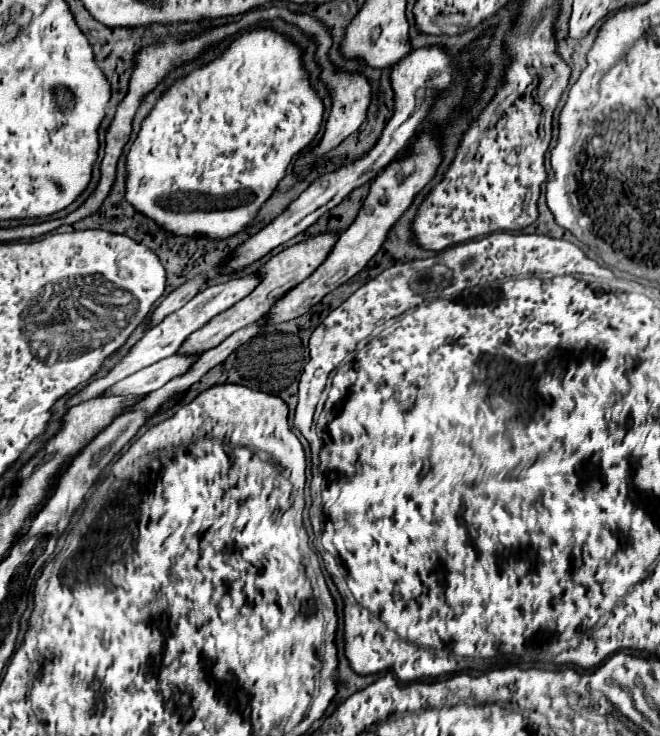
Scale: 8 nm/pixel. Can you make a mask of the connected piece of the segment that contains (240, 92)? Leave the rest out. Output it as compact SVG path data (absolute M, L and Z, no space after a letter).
M252 30L252 32L246 32L240 38L236 38L230 44L230 48L220 58L216 58L212 64L208 64L208 66L196 70L192 76L184 78L182 86L172 86L172 90L158 100L154 110L142 122L138 138L134 140L134 144L130 146L130 152L128 152L128 162L126 162L126 168L128 168L126 200L136 210L144 212L144 216L156 220L156 224L160 224L162 228L166 228L166 230L170 230L174 234L180 234L180 236L184 234L184 236L228 238L228 236L240 232L246 224L250 224L254 220L258 208L270 198L270 194L274 192L276 184L284 178L286 168L290 166L290 162L312 142L312 138L320 130L322 112L324 112L324 104L316 96L316 92L310 88L308 74L302 70L302 64L300 64L298 48L292 42L284 40L282 36L274 34L272 30Z

